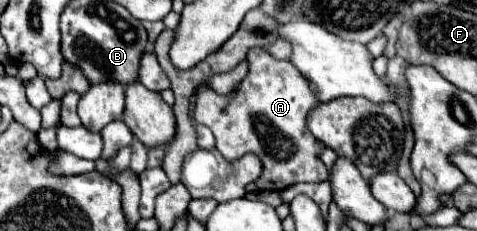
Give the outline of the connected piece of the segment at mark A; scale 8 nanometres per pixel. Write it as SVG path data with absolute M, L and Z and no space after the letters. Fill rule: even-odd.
M262 48L250 50L248 62L250 70L236 92L222 96L210 88L198 90L196 122L212 130L216 150L226 160L238 160L248 152L260 156L262 174L256 184L246 186L246 192L284 190L298 182L328 180L328 168L318 160L324 144L306 130L306 114L318 106L306 78L302 78L288 60L276 60Z

